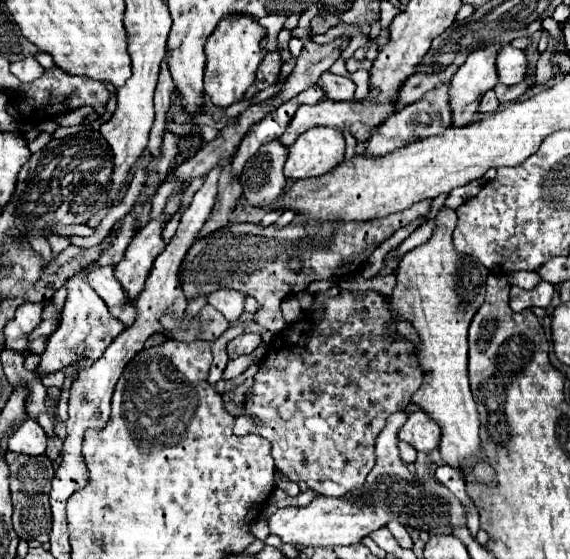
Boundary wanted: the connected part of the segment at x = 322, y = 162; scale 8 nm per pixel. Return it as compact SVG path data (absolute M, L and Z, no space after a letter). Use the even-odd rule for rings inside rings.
M312 127L288 149L284 175L290 179L320 177L344 159L344 137L336 129Z

